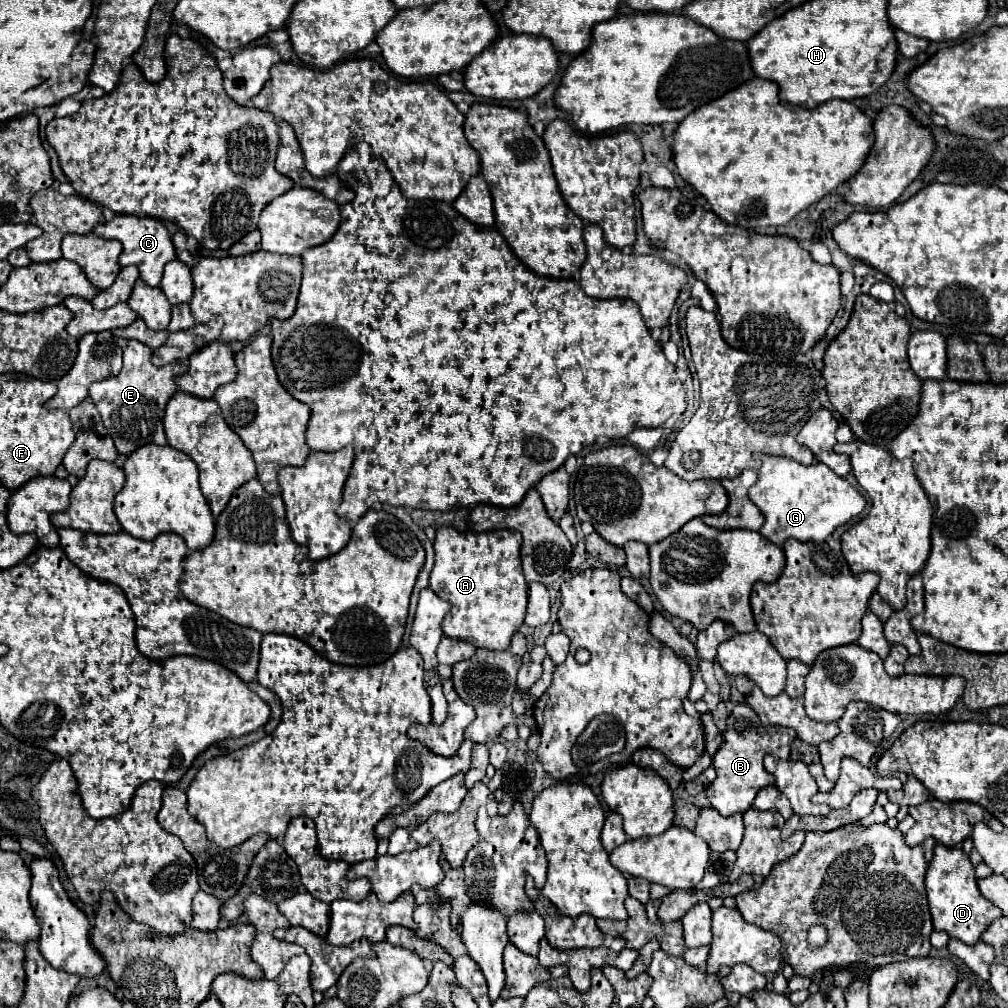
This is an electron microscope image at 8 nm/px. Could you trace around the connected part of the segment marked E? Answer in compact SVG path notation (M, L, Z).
M115 338L115 342L123 348L123 370L119 376L111 376L103 382L95 382L89 388L89 398L97 406L103 426L115 440L115 448L119 454L129 456L133 450L145 444L167 444L163 432L163 414L165 404L177 392L173 364L157 368L151 364L151 348L139 340Z

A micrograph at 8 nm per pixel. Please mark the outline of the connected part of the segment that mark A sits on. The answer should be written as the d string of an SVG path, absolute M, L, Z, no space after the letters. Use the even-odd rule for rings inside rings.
M437 528L437 538L435 538L435 566L429 578L429 588L441 598L447 600L451 604L449 614L443 618L443 632L455 640L467 640L477 648L487 648L487 650L507 650L511 636L517 632L517 628L523 624L525 618L525 608L527 608L527 582L523 578L523 570L521 570L521 534L513 532L513 530L491 530L491 532L457 532L455 528Z

